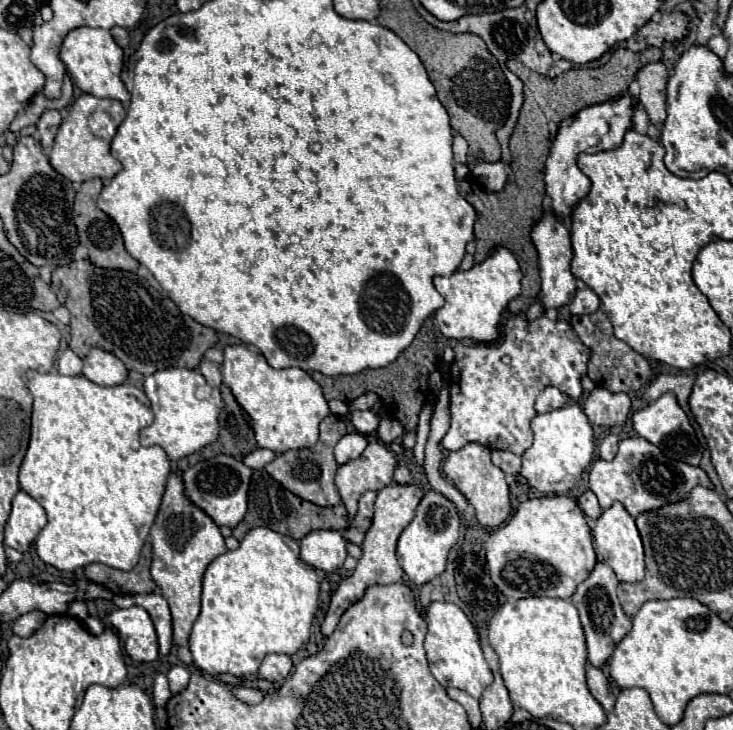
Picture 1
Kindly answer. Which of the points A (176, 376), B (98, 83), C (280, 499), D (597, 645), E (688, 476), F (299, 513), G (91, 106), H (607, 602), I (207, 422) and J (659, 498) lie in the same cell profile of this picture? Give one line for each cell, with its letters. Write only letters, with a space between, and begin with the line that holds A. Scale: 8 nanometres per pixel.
A I
B
C F
D H
E J
G

